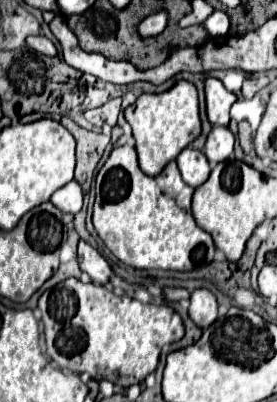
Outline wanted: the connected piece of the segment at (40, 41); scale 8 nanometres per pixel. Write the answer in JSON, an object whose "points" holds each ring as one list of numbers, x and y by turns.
{"points":[[44,35,28,37,26,43,28,43,28,47,34,49,36,53,42,53,42,55,48,55,48,57,54,57,54,55,56,55,56,47,54,47,54,43,52,43,48,37,44,37]]}

